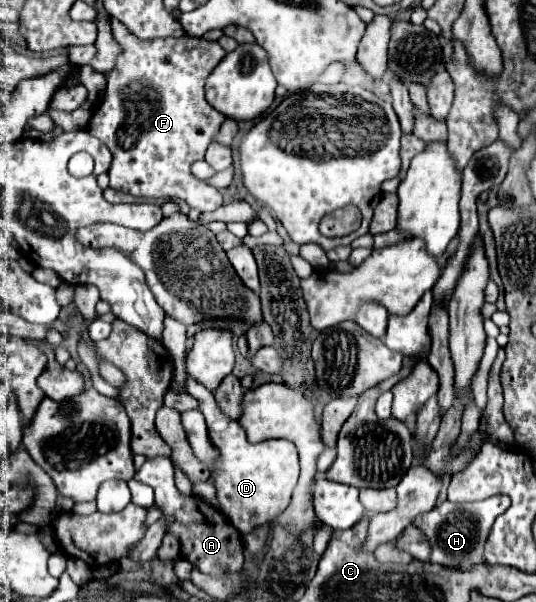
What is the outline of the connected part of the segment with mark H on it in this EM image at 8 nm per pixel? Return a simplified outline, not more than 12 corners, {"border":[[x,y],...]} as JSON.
{"border":[[509,497],[445,501],[415,525],[431,563],[481,563],[485,537]]}

